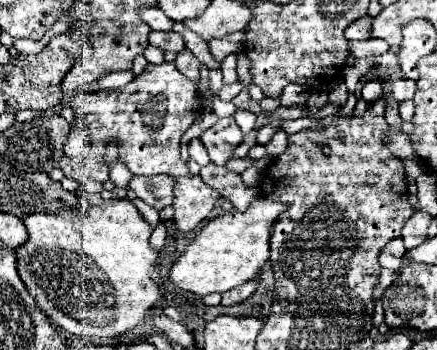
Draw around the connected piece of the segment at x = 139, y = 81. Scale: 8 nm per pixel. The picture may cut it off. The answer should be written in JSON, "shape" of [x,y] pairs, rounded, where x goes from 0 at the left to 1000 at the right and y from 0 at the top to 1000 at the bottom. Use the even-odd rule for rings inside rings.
{"shape":[[[375,177],[366,189],[352,189],[352,183],[339,183],[334,200],[311,217],[293,246],[275,251],[275,257],[261,257],[256,263],[188,263],[181,251],[172,269],[156,286],[158,306],[169,317],[169,343],[174,337],[192,337],[201,366],[206,366],[206,417],[192,423],[188,411],[174,411],[169,423],[160,417],[151,429],[151,406],[144,420],[144,443],[135,460],[135,480],[146,491],[146,500],[162,506],[176,520],[190,523],[199,511],[215,511],[231,523],[252,511],[249,480],[240,457],[238,417],[254,400],[270,400],[275,406],[275,457],[297,480],[302,497],[316,497],[316,503],[352,503],[352,497],[389,497],[398,503],[403,514],[403,617],[398,617],[398,634],[412,634],[403,640],[412,663],[435,663],[444,657],[462,629],[476,623],[476,611],[485,606],[490,594],[490,571],[494,571],[494,554],[485,537],[476,537],[458,503],[439,497],[430,486],[430,474],[416,463],[412,451],[412,400],[416,400],[416,383],[439,360],[439,349],[453,337],[458,314],[462,314],[462,286],[449,263],[449,240],[416,217],[403,189],[394,177]],[[449,531],[453,554],[449,566],[439,560],[439,537]]]}

